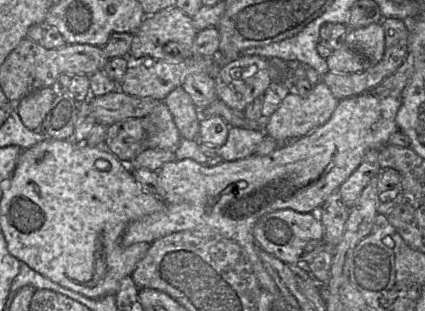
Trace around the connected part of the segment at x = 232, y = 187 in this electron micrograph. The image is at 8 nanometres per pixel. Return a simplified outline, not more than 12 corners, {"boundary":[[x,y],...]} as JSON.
{"boundary":[[401,96],[339,100],[269,155],[157,171],[121,245],[210,227],[280,294],[253,235],[311,213],[399,130]]}

